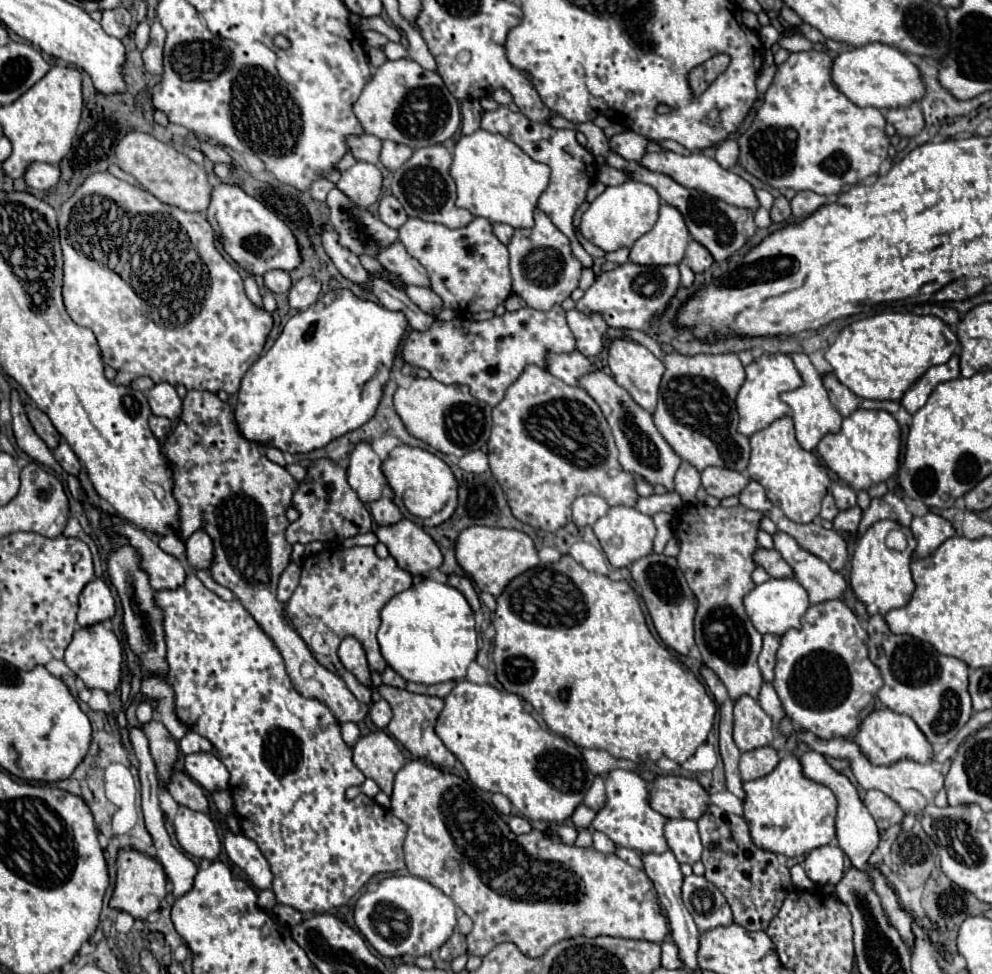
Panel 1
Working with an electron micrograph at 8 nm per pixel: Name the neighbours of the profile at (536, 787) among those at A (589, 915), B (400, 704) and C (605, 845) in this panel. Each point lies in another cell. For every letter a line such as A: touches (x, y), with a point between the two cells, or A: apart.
A: touches (472, 784)
B: touches (440, 738)
C: apart

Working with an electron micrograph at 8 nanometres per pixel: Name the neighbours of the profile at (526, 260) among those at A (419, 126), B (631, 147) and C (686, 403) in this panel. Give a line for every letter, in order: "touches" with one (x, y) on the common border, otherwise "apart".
A: apart
B: apart
C: apart

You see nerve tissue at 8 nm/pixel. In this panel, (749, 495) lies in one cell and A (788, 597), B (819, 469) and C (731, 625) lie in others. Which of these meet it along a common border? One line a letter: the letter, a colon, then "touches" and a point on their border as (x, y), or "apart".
A: apart
B: touches (764, 491)
C: touches (753, 509)

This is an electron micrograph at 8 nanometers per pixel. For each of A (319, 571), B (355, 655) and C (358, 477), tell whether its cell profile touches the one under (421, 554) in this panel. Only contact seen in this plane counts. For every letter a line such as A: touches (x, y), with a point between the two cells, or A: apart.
A: touches (401, 566)
B: apart
C: apart

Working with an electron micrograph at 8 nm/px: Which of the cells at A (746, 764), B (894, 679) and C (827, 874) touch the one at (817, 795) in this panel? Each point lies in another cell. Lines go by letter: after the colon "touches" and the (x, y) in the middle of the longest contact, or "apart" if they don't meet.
A: touches (763, 776)
B: apart
C: touches (819, 846)

